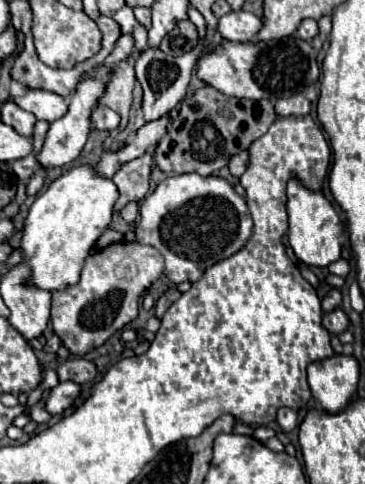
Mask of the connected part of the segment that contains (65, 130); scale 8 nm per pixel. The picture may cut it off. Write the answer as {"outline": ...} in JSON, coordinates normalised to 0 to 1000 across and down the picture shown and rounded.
{"outline":[[[332,74],[326,87],[321,87],[321,95],[315,95],[315,112],[304,112],[304,120],[293,120],[293,136],[277,136],[271,145],[260,145],[260,149],[227,157],[227,169],[216,169],[216,178],[211,178],[211,186],[205,186],[205,194],[200,194],[200,202],[195,202],[195,215],[189,215],[184,236],[140,256],[140,264],[134,264],[134,273],[129,273],[129,285],[123,285],[118,302],[112,302],[112,310],[96,318],[96,326],[101,326],[101,335],[107,335],[112,347],[140,351],[140,347],[189,339],[189,335],[200,335],[200,331],[222,318],[222,310],[227,310],[227,302],[233,302],[233,293],[238,293],[244,269],[249,269],[249,264],[244,264],[244,240],[249,240],[255,223],[266,219],[271,194],[282,194],[282,178],[299,169],[304,140],[310,140],[310,132],[315,132],[321,124],[353,116],[364,103],[370,103],[370,95],[364,95],[364,74]]]}

